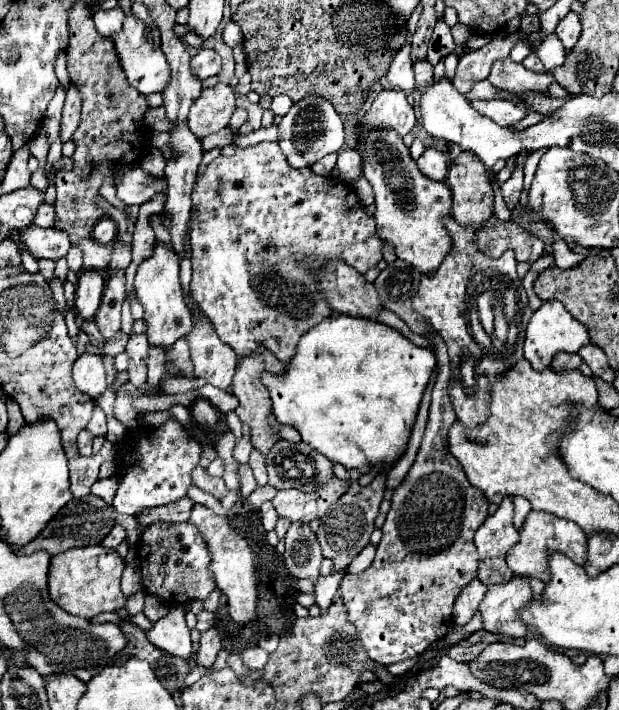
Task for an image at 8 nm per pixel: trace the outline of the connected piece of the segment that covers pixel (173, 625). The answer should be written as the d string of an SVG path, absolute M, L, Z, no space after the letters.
M172 608L168 616L158 620L148 632L148 640L174 656L190 658L192 654L192 642L190 642L190 628L184 620L184 608Z

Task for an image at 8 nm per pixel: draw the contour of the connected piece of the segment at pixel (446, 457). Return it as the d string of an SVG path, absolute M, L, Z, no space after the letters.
M436 332L428 340L438 360L438 378L432 390L428 424L426 424L426 432L424 432L416 462L408 470L402 484L394 490L392 508L382 526L382 542L376 548L376 558L372 566L360 574L348 572L340 584L344 604L348 608L352 624L358 630L358 638L362 640L364 650L374 662L382 666L388 666L388 664L394 664L412 656L420 656L424 650L430 648L430 644L434 644L436 640L448 634L448 628L452 626L452 606L454 606L456 596L478 574L474 532L488 518L488 500L484 492L480 488L474 488L468 482L464 468L450 454L450 448L448 448L448 430L454 424L456 416L454 416L454 410L446 392L446 386L450 380L450 362L448 362L446 344Z

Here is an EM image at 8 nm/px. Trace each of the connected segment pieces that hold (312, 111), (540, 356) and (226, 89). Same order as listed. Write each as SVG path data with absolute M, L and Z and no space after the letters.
M310 94L296 102L290 112L278 124L278 144L292 168L306 168L312 162L318 162L330 152L340 152L344 144L344 124L338 112L332 108L332 102L324 96Z
M544 302L534 314L526 330L524 356L534 370L544 370L552 364L556 352L578 352L582 346L590 344L590 336L584 324L580 324L560 302Z
M218 84L216 88L206 88L200 98L192 104L188 114L188 126L198 136L204 138L228 126L234 106L234 90L228 84Z

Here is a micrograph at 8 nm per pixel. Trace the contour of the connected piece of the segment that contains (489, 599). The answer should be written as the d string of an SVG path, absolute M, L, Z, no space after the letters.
M514 576L508 584L488 588L478 608L482 612L484 630L512 638L526 636L528 628L520 620L520 610L528 608L530 600L532 600L532 588L526 578Z

